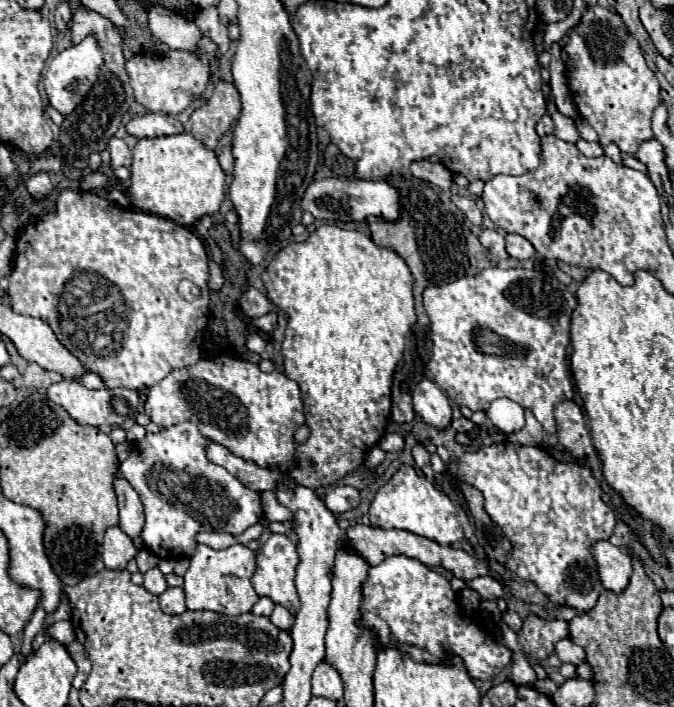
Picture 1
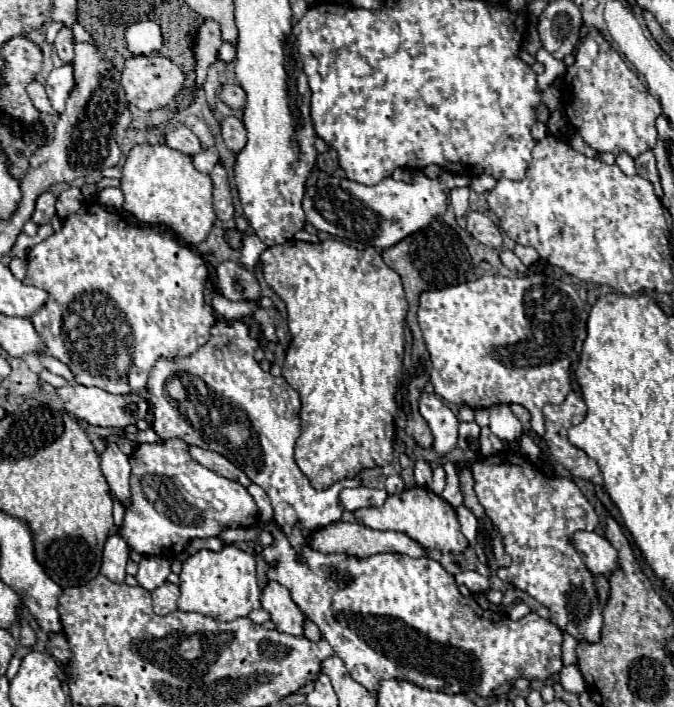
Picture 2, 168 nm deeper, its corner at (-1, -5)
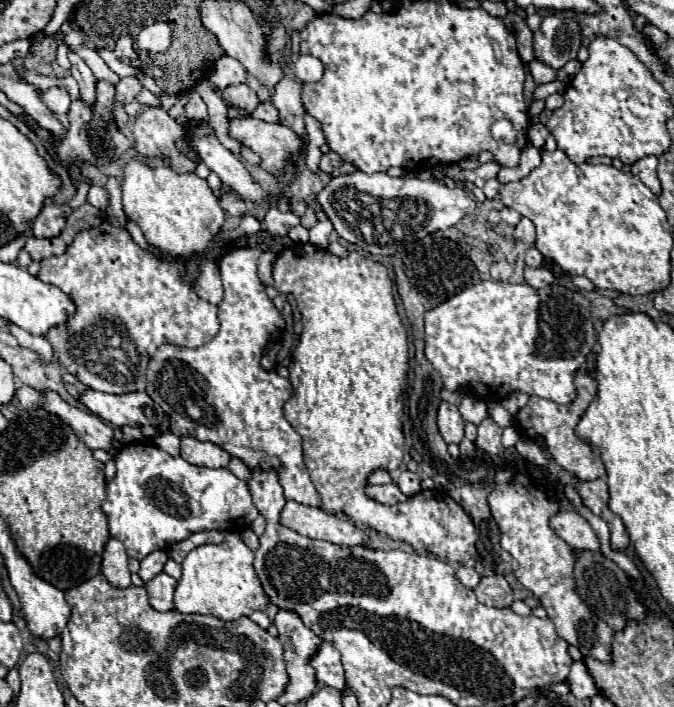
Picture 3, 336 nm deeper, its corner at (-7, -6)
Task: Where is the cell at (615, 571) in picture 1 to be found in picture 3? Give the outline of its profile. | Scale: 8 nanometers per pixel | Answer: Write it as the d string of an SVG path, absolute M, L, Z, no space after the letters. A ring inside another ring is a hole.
M558 511L550 519L550 527L576 551L600 551L600 539L590 523L574 511Z

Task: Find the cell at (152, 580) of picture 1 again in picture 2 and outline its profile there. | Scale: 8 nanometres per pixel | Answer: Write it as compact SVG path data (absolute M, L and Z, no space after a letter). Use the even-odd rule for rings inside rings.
M142 556L138 562L138 574L136 580L142 588L154 590L154 586L160 586L166 582L166 576L170 574L170 560L162 556Z

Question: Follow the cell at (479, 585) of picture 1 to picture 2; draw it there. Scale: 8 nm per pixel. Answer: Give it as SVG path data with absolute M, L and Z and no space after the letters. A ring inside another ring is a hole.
M466 570L466 572L456 574L456 582L458 584L464 584L470 592L484 592L484 590L490 588L488 578L480 576L478 572L472 572L472 570Z

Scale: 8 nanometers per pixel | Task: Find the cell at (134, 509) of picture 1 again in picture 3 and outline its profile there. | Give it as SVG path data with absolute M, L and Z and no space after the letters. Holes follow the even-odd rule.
M46 391L46 397L48 397L48 401L44 403L44 409L50 411L50 413L54 413L54 415L58 415L62 421L66 421L74 429L74 433L88 447L100 447L106 453L110 453L112 457L116 457L118 449L112 445L114 443L112 427L108 427L96 415L68 405L66 401L60 399L60 395L56 395L52 391Z

